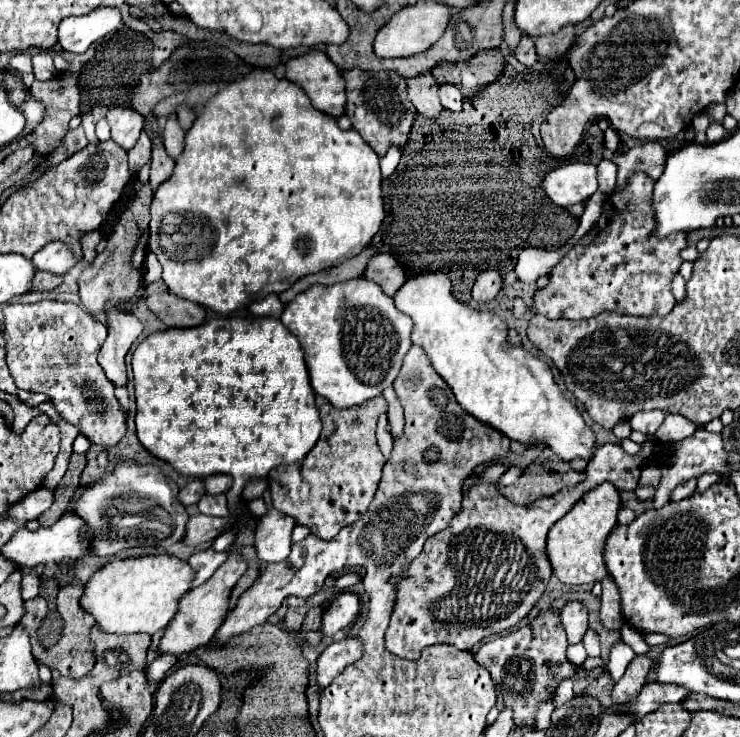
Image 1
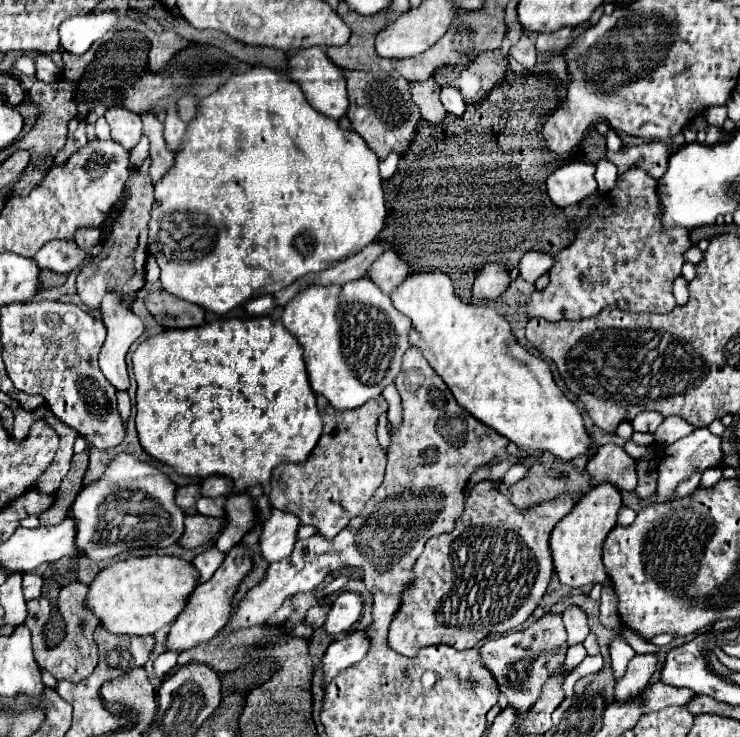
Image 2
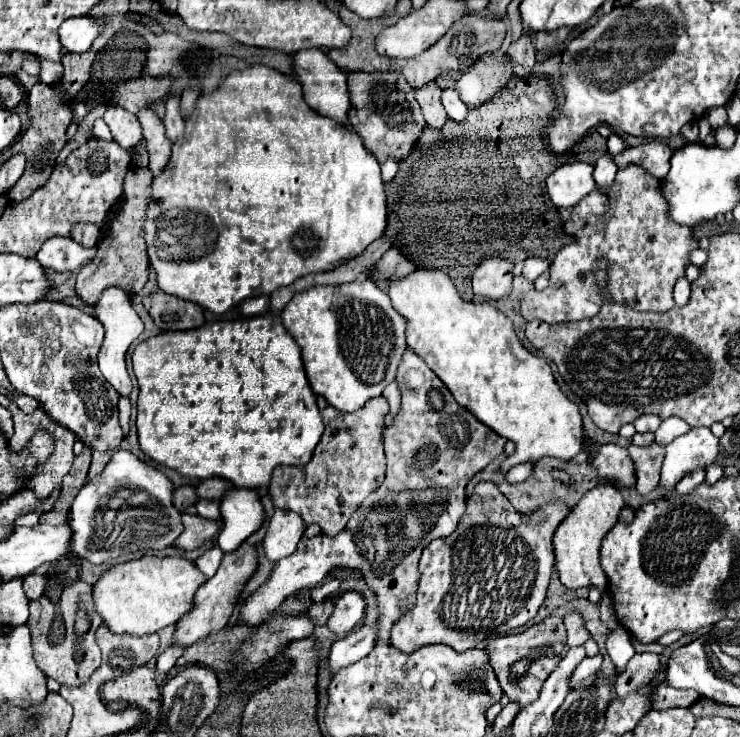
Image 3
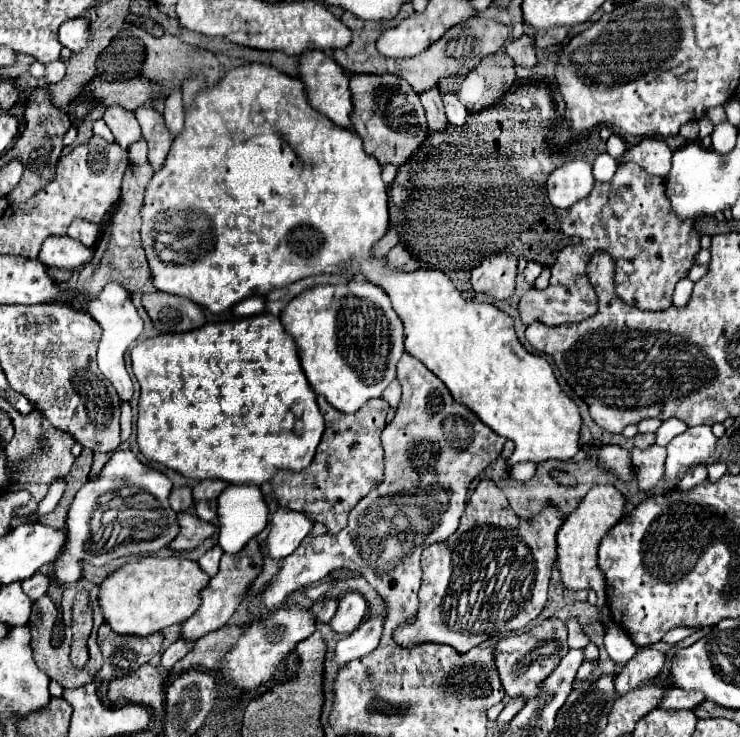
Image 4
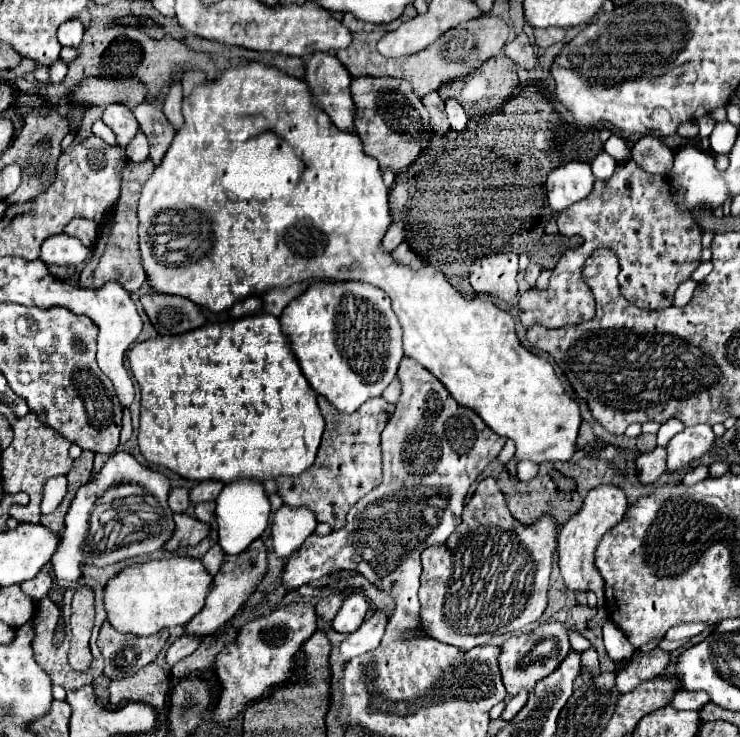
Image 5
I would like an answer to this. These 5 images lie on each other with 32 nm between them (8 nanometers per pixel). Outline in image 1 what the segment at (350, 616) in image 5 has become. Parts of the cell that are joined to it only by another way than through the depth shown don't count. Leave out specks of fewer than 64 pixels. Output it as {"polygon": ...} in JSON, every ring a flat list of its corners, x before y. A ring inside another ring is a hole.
{"polygon":[[340,592,326,608,322,618,322,634,332,636,356,622,360,614,360,598,352,592]]}

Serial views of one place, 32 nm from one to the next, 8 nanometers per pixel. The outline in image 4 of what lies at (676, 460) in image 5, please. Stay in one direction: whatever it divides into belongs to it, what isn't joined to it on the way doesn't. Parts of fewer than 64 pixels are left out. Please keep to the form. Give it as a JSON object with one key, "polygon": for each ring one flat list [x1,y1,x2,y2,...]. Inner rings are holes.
{"polygon":[[694,426,672,438,672,442,666,446,668,458,664,476,668,480,674,480,688,468,704,464,714,454,716,440,718,438,712,434,710,426]]}

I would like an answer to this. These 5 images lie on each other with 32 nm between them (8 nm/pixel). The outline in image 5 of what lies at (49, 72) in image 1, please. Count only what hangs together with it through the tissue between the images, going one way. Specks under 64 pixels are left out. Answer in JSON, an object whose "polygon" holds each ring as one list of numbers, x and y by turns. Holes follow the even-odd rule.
{"polygon":[[56,60,56,62,50,66,50,80,52,80,52,82,62,82,64,76,66,76,66,70,68,70,68,66,66,66,62,60]]}

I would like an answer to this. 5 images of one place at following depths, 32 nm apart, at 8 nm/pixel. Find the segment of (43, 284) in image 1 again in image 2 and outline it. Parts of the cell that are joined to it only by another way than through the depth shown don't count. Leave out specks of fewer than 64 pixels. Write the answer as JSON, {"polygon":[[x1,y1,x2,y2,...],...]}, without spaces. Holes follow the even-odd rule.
{"polygon":[[42,270,42,284,44,284,44,288,56,288,66,282,66,276,68,274,56,274,52,270]]}

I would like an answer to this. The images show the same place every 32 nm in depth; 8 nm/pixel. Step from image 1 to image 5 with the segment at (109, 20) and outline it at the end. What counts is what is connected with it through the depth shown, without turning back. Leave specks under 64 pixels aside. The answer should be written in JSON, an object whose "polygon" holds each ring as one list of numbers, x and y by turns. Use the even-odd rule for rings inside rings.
{"polygon":[[66,20,60,28,58,28,58,42,62,46,70,46,70,48,78,48,84,36,84,26,80,20]]}

